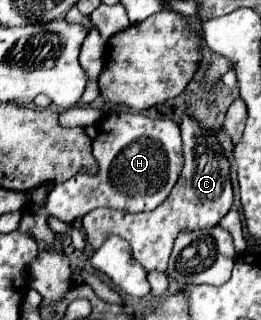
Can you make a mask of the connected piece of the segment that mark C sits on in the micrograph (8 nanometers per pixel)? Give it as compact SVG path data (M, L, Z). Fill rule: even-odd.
M192 117L182 119L180 131L184 141L186 161L180 179L174 185L174 191L164 199L162 205L158 205L154 211L148 213L124 213L108 207L86 213L82 219L82 227L86 233L86 241L92 247L92 253L100 249L100 245L108 235L120 235L130 243L134 259L144 267L146 273L150 271L166 273L168 257L180 233L214 227L230 211L234 201L232 183L230 183L230 163L226 161L216 137L210 131L204 131L200 123Z

